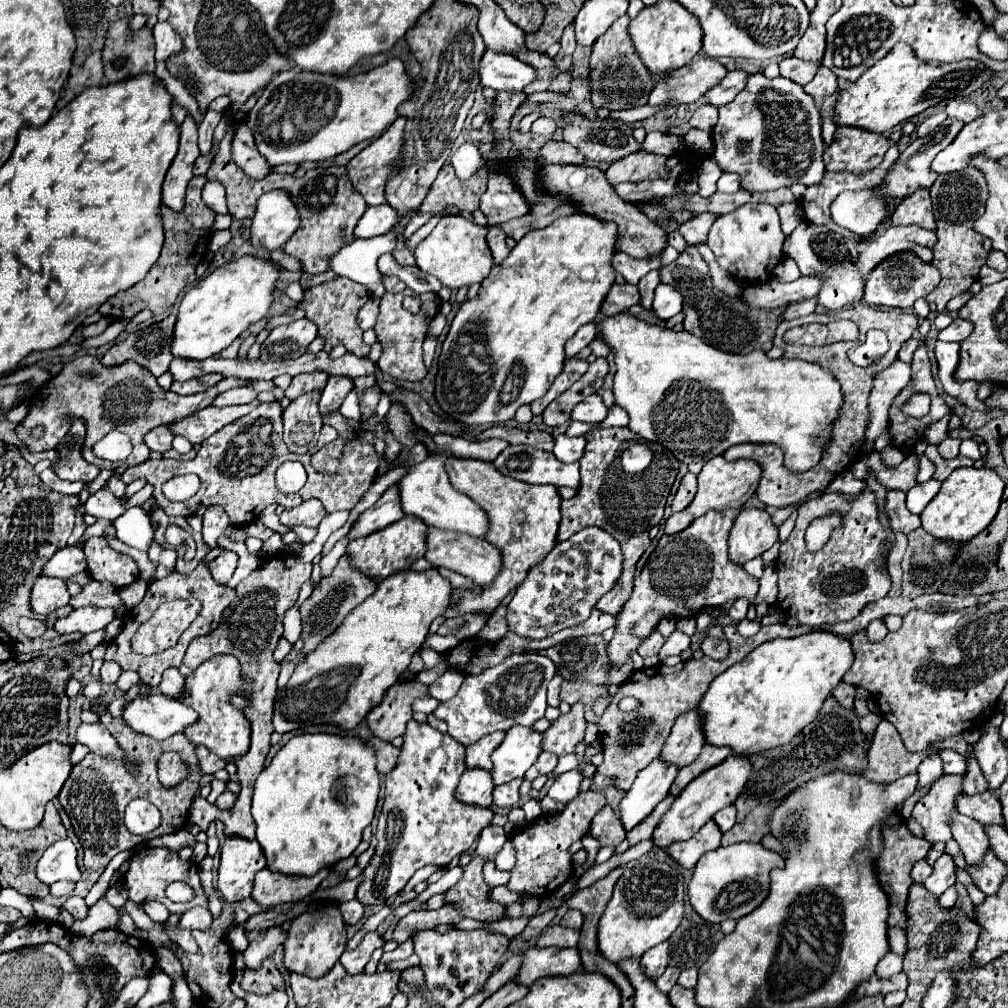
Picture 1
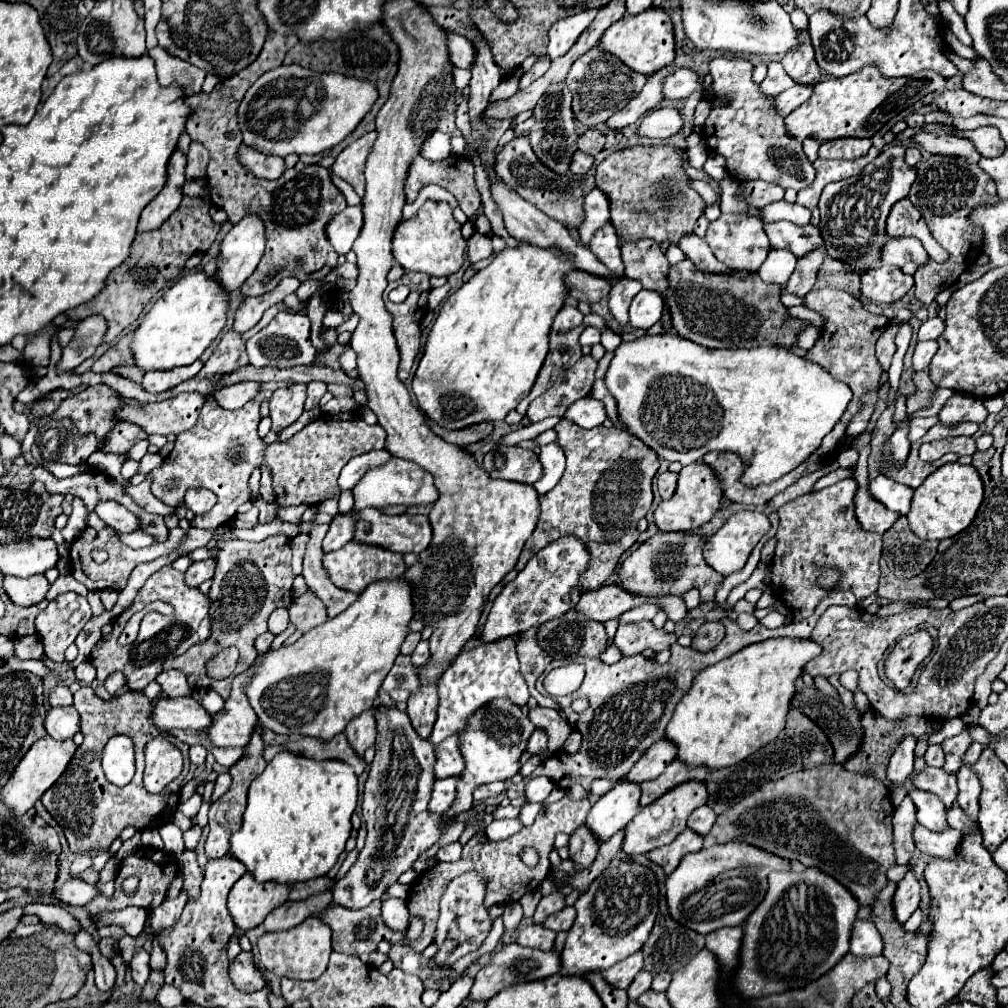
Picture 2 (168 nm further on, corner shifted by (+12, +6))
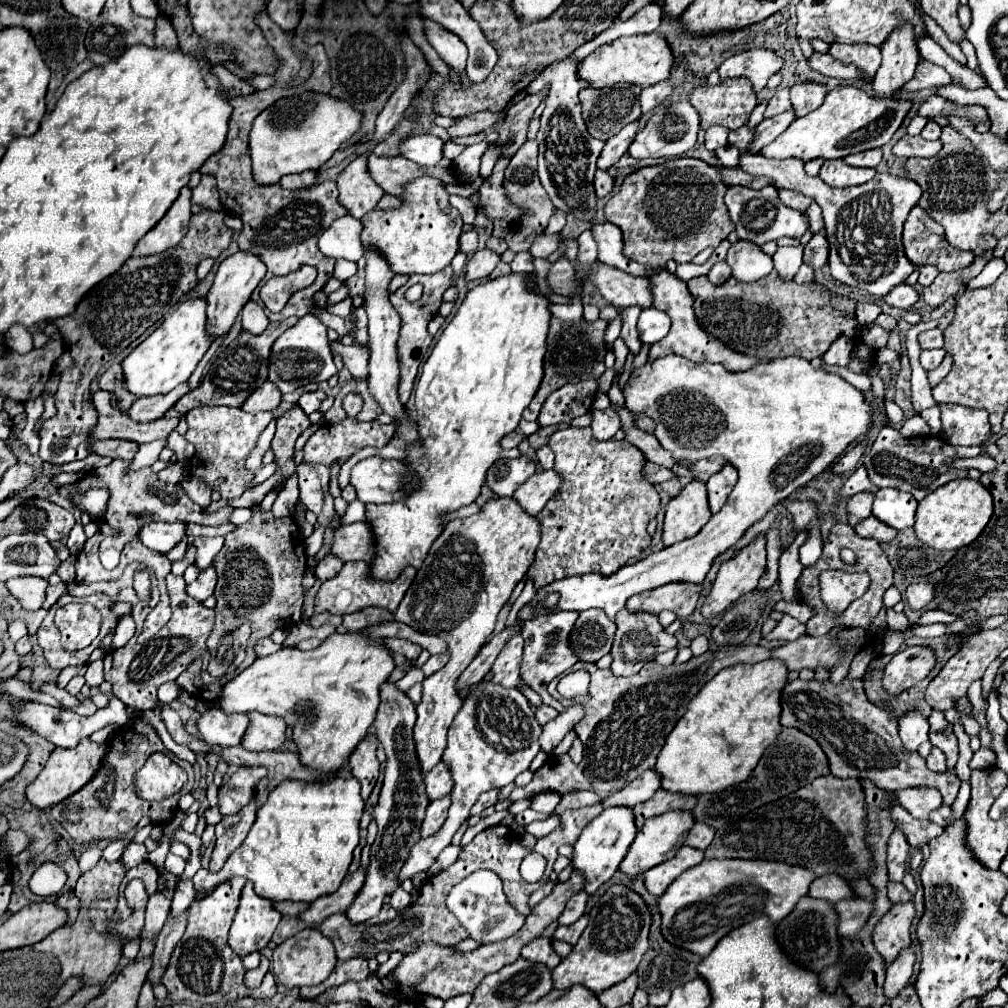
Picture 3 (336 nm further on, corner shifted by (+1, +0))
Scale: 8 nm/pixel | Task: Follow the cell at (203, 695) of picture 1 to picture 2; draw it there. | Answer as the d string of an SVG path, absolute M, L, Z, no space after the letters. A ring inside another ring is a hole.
M232 690L222 712L212 714L212 722L204 732L214 746L244 748L250 740L256 722L258 718L248 704L248 698L242 696L240 690Z

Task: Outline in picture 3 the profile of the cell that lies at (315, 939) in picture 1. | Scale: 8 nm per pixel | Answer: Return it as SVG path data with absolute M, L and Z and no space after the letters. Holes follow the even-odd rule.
M307 928L287 938L283 944L275 948L271 958L271 972L283 986L301 988L301 986L315 986L327 980L335 964L337 964L337 956L331 940L327 940L321 932L315 932L315 928Z

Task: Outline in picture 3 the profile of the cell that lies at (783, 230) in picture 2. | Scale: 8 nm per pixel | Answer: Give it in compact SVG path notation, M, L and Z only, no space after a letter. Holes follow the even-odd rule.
M729 186L725 204L729 208L731 222L735 224L735 232L741 240L747 240L753 244L765 244L765 242L777 240L781 236L801 238L807 232L807 222L801 218L801 212L785 206L779 200L777 188L773 188L773 186L765 186L761 190L743 188L743 186Z

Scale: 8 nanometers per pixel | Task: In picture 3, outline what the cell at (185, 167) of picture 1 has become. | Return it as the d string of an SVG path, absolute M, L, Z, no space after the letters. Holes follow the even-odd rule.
M185 186L175 204L169 208L167 216L163 216L163 220L159 220L159 224L137 242L131 258L159 254L177 246L187 232L189 218L191 218L191 190L189 186Z

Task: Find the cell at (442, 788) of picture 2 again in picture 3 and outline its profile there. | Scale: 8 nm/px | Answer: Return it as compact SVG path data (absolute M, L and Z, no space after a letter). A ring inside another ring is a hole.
M445 796L445 798L433 800L427 806L427 812L425 812L425 818L423 818L423 824L421 824L421 838L427 838L427 836L433 836L435 832L439 832L439 828L443 826L443 822L447 818L449 804L451 804L451 798Z

